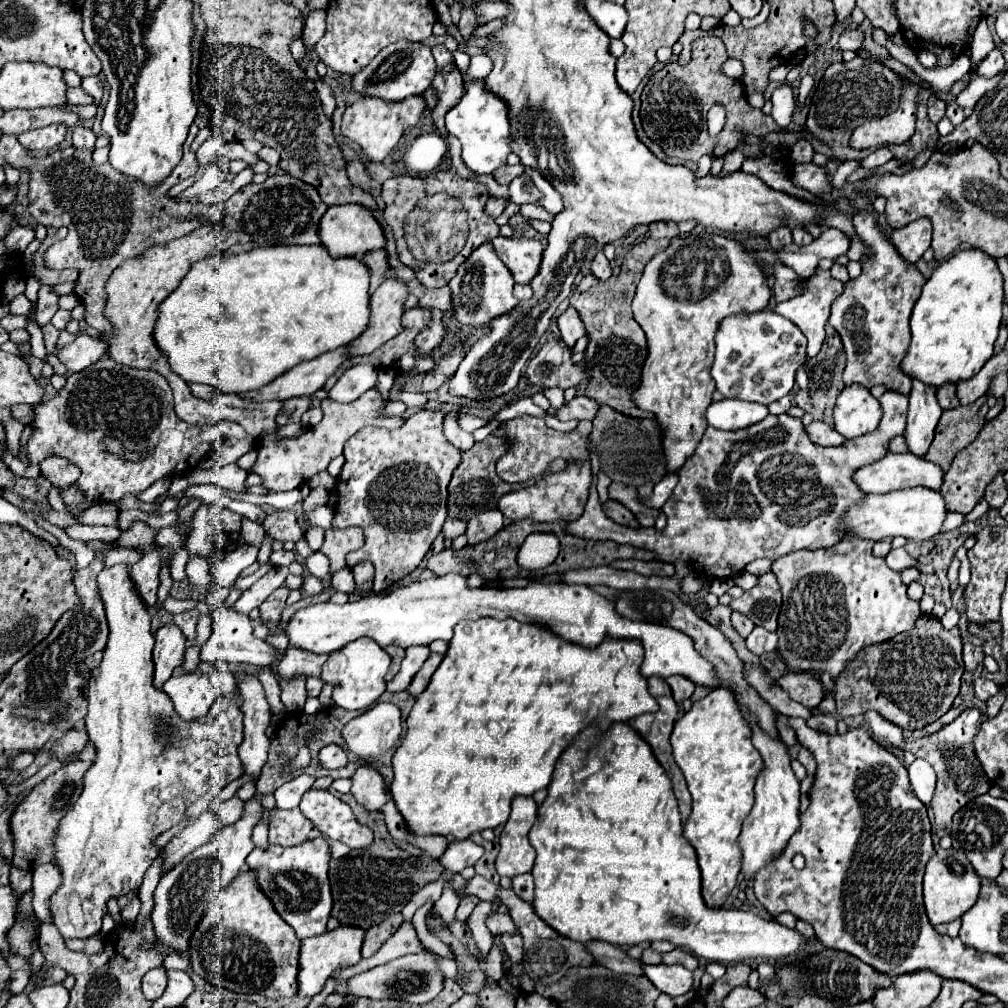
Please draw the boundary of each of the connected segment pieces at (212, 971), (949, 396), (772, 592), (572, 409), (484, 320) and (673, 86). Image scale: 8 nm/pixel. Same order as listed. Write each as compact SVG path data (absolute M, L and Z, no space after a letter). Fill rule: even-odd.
M251 870L239 874L227 888L217 892L217 898L209 906L209 912L203 916L203 920L199 922L199 926L191 938L189 962L191 962L191 968L195 974L199 974L201 978L205 978L207 982L211 982L219 988L231 990L231 992L261 994L261 996L267 996L273 1000L289 998L289 996L297 994L299 940L297 940L293 928L289 928L289 924L285 924L285 920L281 920L281 916L275 912L271 900L259 890L257 878L253 876Z
M945 384L937 390L937 402L941 404L943 410L951 410L951 408L957 408L959 406L959 400L957 400L957 394L955 394L955 386L953 384Z
M773 572L759 576L755 588L743 592L741 598L731 600L729 608L747 616L755 626L763 626L773 632L777 628L777 616L781 610L781 590Z
M575 396L571 402L567 402L563 408L555 412L555 418L559 420L593 420L597 414L599 404L587 396Z
M481 244L459 268L457 274L451 278L449 288L453 292L453 312L459 322L479 328L489 324L489 320L497 318L499 314L511 312L517 306L517 298L513 296L513 278L499 256L493 252L493 244Z
M717 36L697 38L691 44L691 62L681 66L669 62L663 70L655 72L643 88L641 94L641 120L645 134L663 148L667 156L697 162L703 154L723 156L737 148L745 136L765 138L769 132L779 132L771 116L765 116L761 110L747 104L743 86L739 80L727 78L721 74L721 64L727 60L727 52ZM711 106L725 106L727 118L719 136L709 136L707 132L707 112Z

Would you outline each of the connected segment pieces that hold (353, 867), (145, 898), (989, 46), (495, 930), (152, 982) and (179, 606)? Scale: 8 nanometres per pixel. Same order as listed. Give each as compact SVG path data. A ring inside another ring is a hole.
M335 794L335 796L343 800L345 804L349 804L355 818L375 832L375 840L365 850L351 852L345 858L339 858L339 860L333 858L329 862L329 878L331 878L331 892L333 892L331 916L335 916L339 924L357 926L357 928L367 930L373 924L379 924L385 916L401 912L403 906L411 900L411 896L417 890L421 890L425 884L439 880L443 866L435 862L433 858L429 858L427 854L423 854L421 868L415 870L407 862L409 854L393 844L391 834L387 832L387 826L383 820L383 812L369 812L361 808L361 804L357 804L351 794Z
M158 856L148 868L147 873L145 873L143 882L139 888L139 898L142 906L138 919L145 919L151 915L154 907L153 894L161 878L161 862L161 857Z
M981 18L977 30L973 32L973 42L971 42L971 64L973 68L995 48L993 44L993 38L991 38L991 32L987 28L987 22L985 18Z
M496 913L489 916L486 925L493 935L514 934L517 930L509 914Z
M163 966L149 970L143 978L143 994L151 1002L157 1000L165 992L165 986L167 986L167 974L165 974Z
M167 596L167 600L163 602L163 608L165 610L169 610L171 614L175 612L183 612L183 610L189 610L191 608L195 608L199 604L199 601L196 600L175 600L175 598L171 598L171 596Z

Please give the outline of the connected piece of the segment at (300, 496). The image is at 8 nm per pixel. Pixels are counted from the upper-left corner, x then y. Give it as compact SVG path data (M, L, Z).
M303 484L297 490L291 492L275 492L275 494L255 495L250 493L239 494L231 490L221 490L223 494L230 496L233 500L245 501L252 504L259 504L259 506L273 506L277 510L291 510L297 502L303 502L305 496L309 494L309 486Z

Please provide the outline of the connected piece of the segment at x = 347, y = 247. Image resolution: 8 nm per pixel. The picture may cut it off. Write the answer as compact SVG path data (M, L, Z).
M345 204L345 206L327 208L327 212L325 212L325 216L319 224L319 236L321 236L321 246L333 258L341 258L341 256L361 258L365 252L379 250L379 248L385 246L383 228L373 218L371 210L365 208L365 206L359 206L359 204Z

